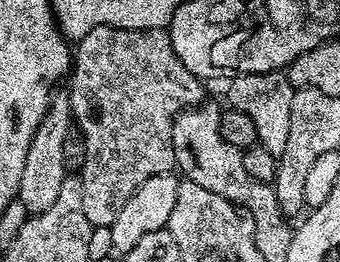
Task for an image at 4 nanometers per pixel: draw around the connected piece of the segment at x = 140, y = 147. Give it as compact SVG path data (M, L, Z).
M100 25L76 42L68 74L69 111L87 143L87 159L79 171L83 183L83 215L95 227L111 226L123 211L123 203L151 179L151 175L173 173L177 160L173 146L173 120L184 109L202 104L206 96L202 78L191 75L179 61L165 29L116 29Z

